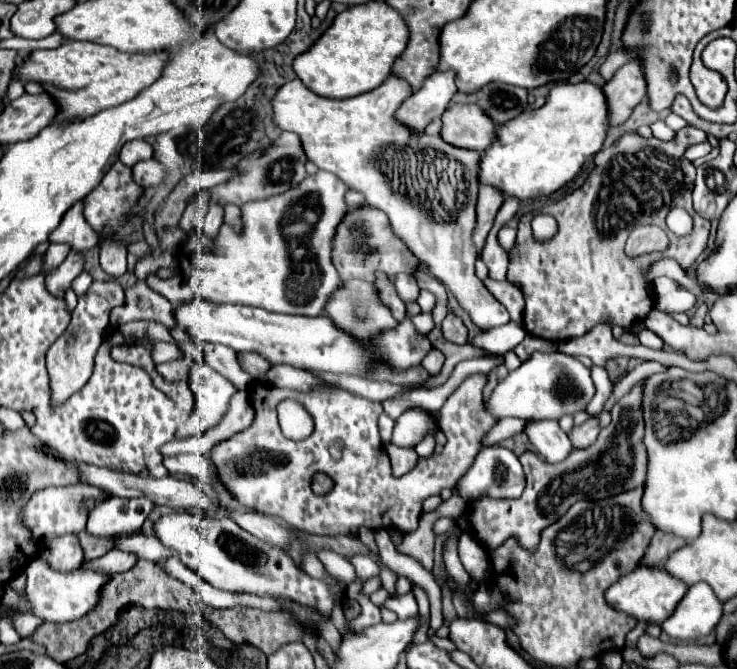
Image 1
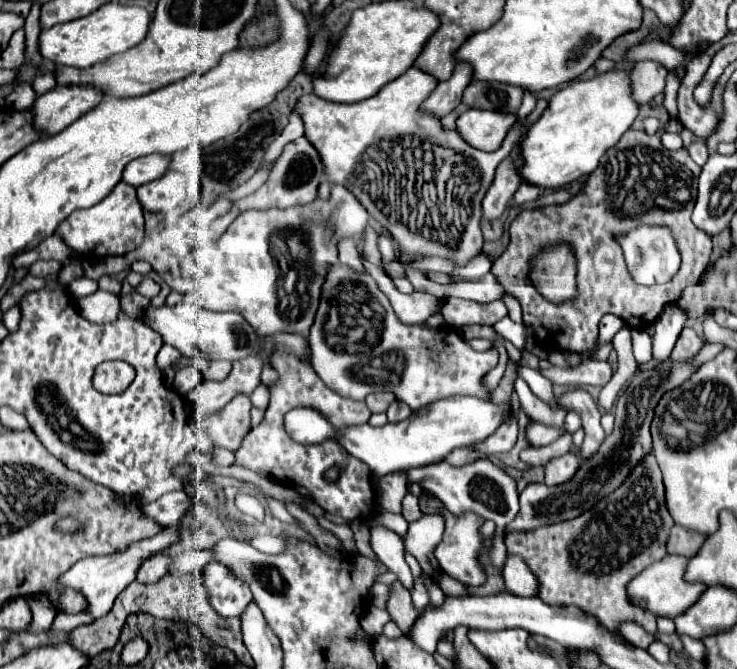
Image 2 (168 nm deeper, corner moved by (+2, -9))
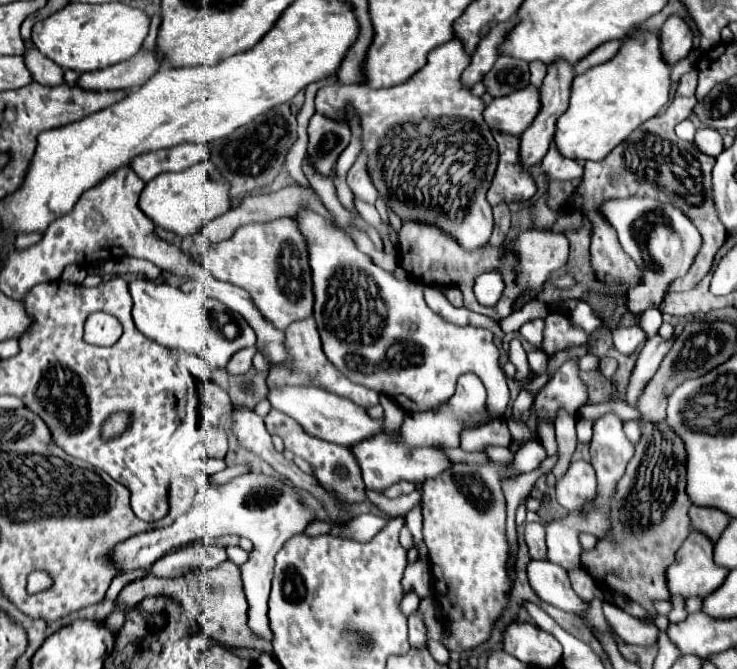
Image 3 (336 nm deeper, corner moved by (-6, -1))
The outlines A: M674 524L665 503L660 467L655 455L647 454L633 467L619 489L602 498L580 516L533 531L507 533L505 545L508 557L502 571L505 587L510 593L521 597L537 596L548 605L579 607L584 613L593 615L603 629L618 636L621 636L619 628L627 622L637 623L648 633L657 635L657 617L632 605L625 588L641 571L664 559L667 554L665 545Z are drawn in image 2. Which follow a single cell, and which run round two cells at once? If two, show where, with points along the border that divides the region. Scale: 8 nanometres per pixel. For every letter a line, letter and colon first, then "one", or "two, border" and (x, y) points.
A: two, border (508, 554), (518, 556), (534, 575), (538, 584), (537, 595)

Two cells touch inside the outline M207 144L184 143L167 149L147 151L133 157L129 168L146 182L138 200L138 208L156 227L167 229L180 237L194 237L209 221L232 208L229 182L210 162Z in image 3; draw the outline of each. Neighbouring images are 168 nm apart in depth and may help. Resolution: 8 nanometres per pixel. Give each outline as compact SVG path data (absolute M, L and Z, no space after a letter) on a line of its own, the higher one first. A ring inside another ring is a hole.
M184 143L167 149L147 151L133 157L128 167L142 181L148 182L160 173L185 171L195 163L209 160L210 156L207 144Z
M200 161L180 172L164 172L146 182L138 200L138 208L156 227L167 229L180 237L194 237L194 231L204 229L209 221L232 208L229 182L210 162Z

